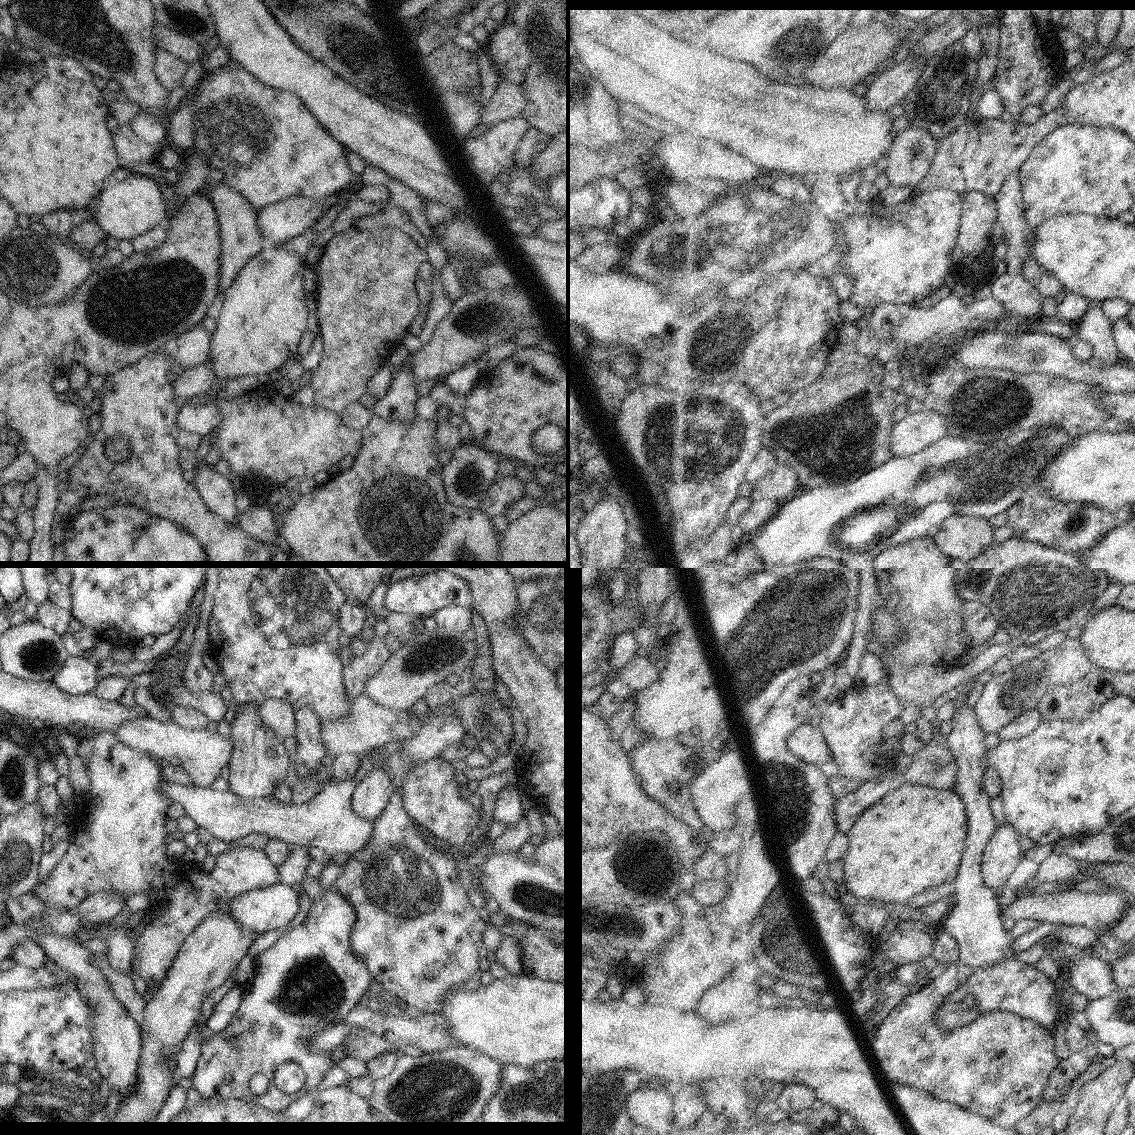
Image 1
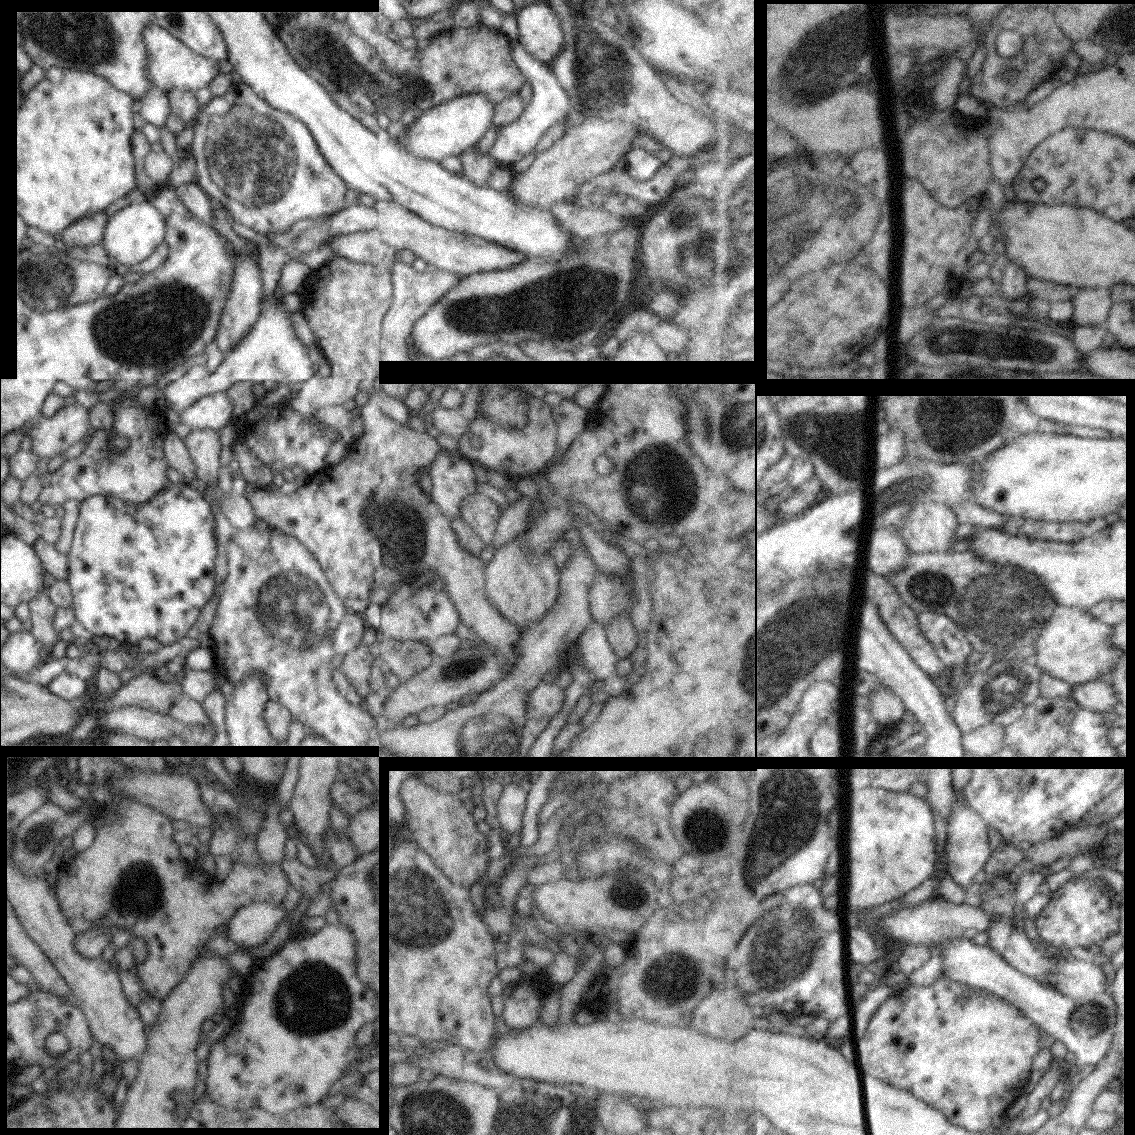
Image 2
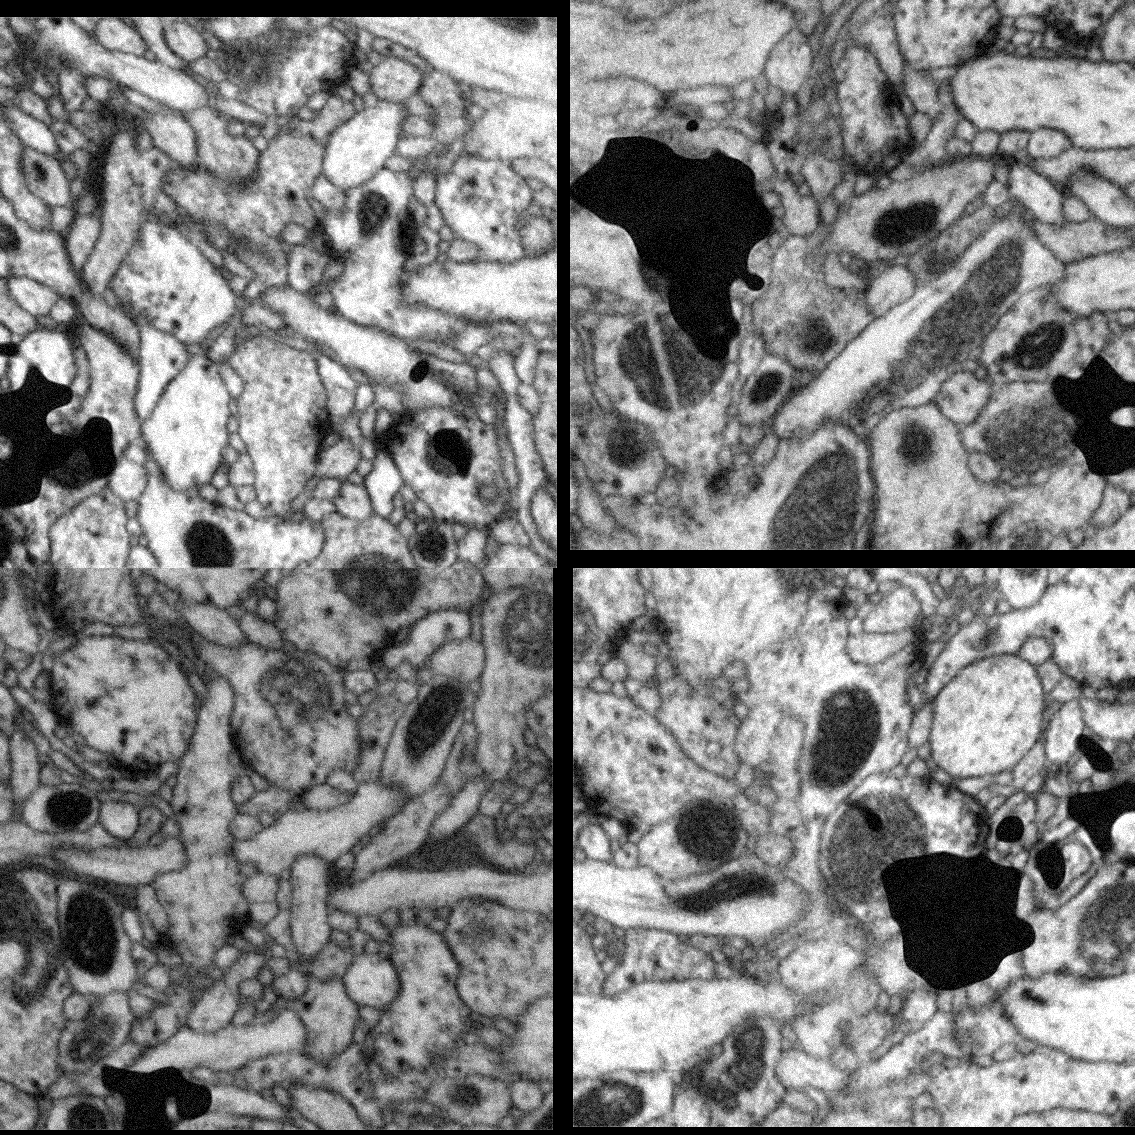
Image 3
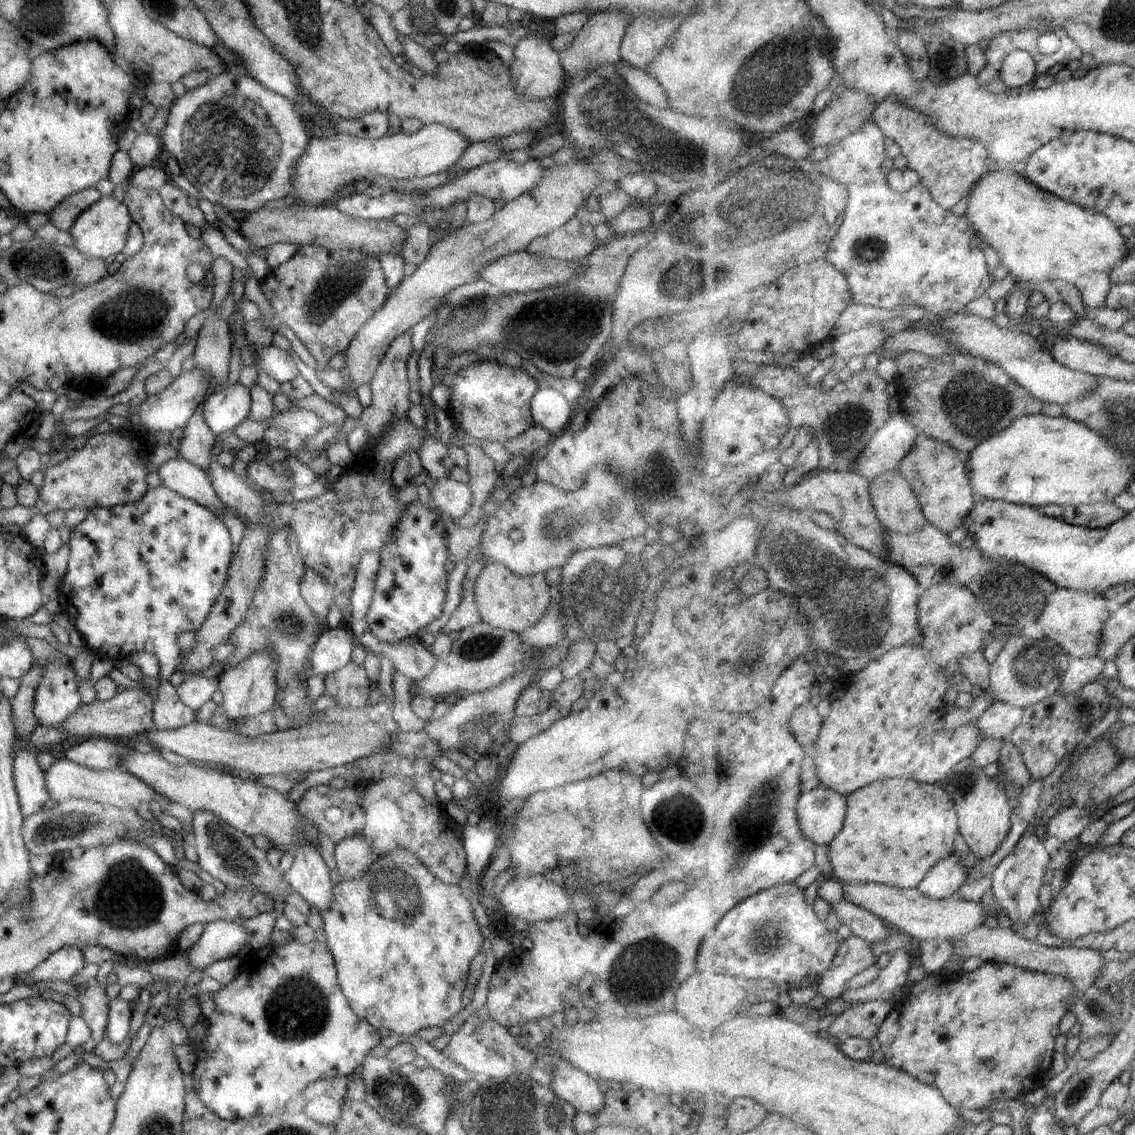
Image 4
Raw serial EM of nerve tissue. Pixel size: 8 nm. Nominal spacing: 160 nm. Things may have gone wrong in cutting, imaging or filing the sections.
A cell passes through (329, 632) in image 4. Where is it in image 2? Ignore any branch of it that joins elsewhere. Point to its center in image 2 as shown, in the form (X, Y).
(347, 637)

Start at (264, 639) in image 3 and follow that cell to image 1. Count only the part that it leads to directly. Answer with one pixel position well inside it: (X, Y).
(258, 522)

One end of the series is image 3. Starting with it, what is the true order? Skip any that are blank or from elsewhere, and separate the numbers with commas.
3, 1, 2, 4

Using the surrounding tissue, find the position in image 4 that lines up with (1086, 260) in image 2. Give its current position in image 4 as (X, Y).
(1089, 256)

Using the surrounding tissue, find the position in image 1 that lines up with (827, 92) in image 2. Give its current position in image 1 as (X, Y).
(785, 101)

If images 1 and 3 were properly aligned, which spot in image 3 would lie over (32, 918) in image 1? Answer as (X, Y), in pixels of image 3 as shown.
(141, 1061)

